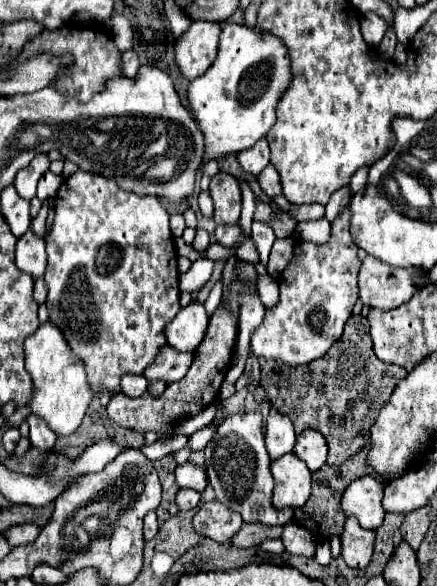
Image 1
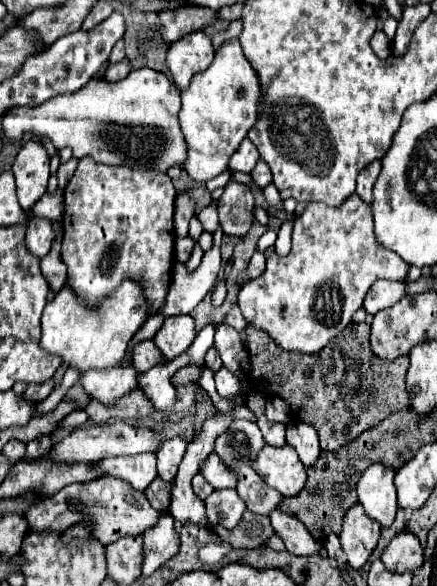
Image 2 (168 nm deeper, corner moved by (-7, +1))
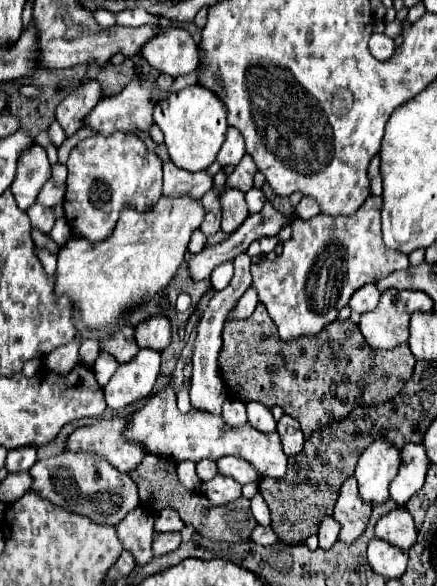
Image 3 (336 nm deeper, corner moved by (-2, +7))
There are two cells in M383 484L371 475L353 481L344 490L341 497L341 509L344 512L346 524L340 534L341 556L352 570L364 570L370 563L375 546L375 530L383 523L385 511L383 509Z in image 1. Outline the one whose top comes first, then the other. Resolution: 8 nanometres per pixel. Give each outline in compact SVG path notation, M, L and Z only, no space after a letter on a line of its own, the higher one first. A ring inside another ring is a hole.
M371 475L353 481L341 497L341 509L345 517L359 521L363 529L376 530L383 523L383 484Z
M347 517L342 530L341 556L352 570L364 570L370 563L375 546L375 530L363 529L359 521Z

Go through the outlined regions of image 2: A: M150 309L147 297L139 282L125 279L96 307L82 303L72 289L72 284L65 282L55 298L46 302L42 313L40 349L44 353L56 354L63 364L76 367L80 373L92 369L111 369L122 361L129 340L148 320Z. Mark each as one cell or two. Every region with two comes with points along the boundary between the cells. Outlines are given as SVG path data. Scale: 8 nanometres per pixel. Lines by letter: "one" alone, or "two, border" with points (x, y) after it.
A: one

